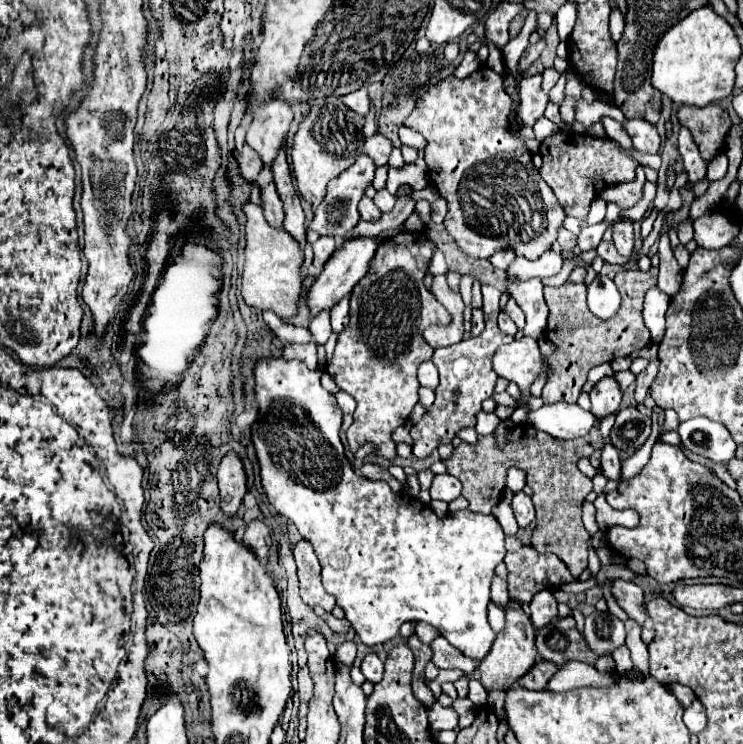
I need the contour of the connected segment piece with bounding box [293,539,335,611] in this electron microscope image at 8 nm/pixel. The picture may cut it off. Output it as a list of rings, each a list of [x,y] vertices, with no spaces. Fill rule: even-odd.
[[[305,539],[297,541],[293,547],[293,557],[297,563],[297,575],[299,575],[303,601],[311,607],[321,605],[325,611],[331,611],[335,607],[335,597],[323,589],[321,565],[317,563],[313,545]]]

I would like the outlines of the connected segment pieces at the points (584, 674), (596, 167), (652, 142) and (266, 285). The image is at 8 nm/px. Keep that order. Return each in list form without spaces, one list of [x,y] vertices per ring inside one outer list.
[[[565,663],[549,681],[549,691],[565,693],[581,687],[611,687],[615,677],[611,673],[599,673],[587,663]]]
[[[557,131],[551,137],[547,137],[541,143],[539,149],[543,157],[543,167],[539,169],[545,183],[553,189],[557,195],[561,207],[567,215],[577,217],[581,221],[589,215],[589,205],[597,195],[611,185],[617,183],[629,183],[635,179],[635,169],[639,163],[631,159],[617,141],[613,139],[599,139],[585,133],[573,133],[573,131]]]
[[[625,119],[621,125],[627,131],[627,135],[631,137],[637,151],[641,151],[641,153],[657,153],[659,151],[661,137],[659,137],[655,125],[645,123],[643,119]]]
[[[245,203],[243,207],[247,221],[245,221],[245,265],[243,265],[243,283],[241,295],[247,305],[257,309],[273,309],[279,317],[293,317],[297,313],[297,301],[301,297],[301,277],[299,267],[303,263],[303,251],[297,247],[297,241],[285,229],[275,229],[267,223],[263,211],[255,203]]]

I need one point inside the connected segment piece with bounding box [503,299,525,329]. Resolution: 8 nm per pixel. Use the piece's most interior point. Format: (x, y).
(511, 309)

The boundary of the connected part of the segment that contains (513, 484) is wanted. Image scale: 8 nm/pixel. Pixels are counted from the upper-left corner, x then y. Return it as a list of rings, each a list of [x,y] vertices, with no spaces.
[[[509,469],[507,473],[507,489],[511,489],[513,493],[521,491],[525,487],[525,473],[521,469]]]

